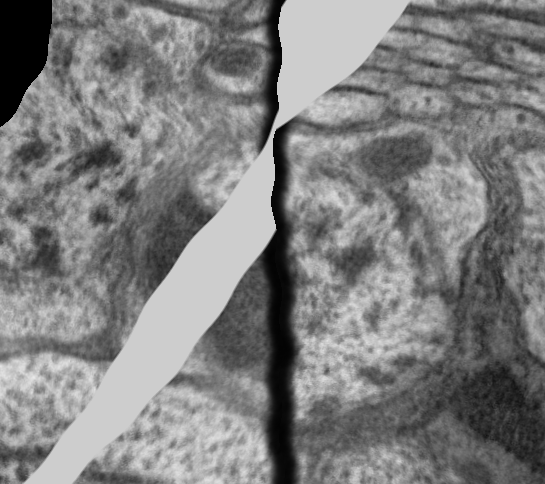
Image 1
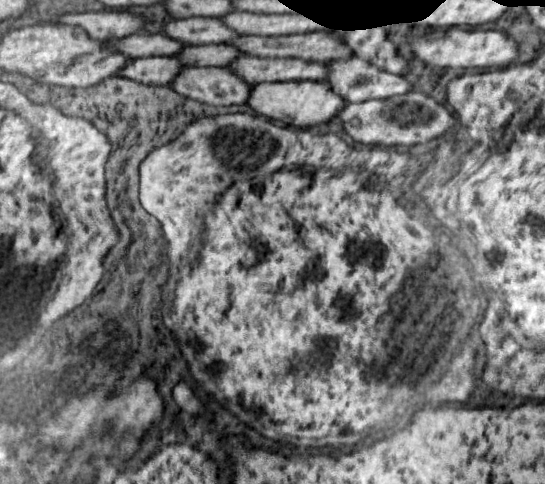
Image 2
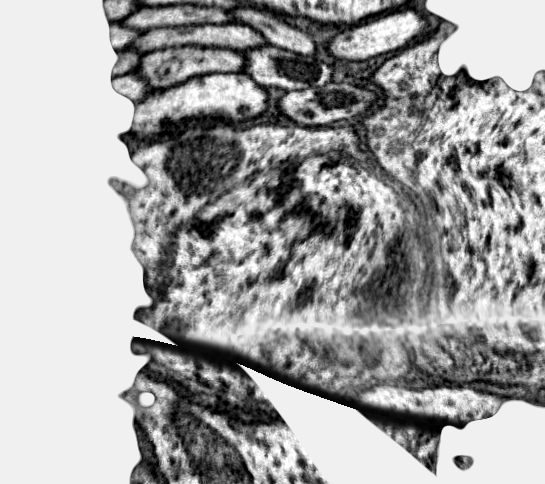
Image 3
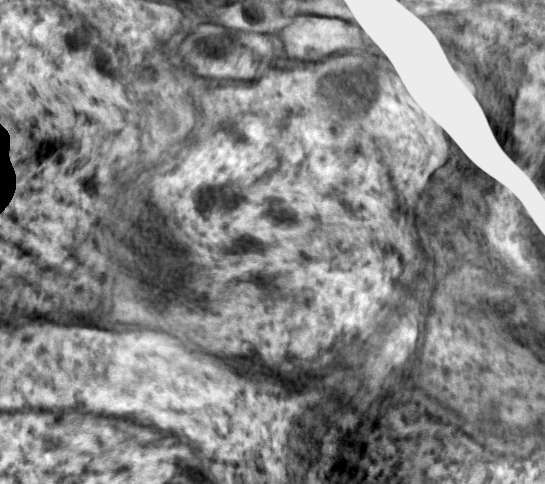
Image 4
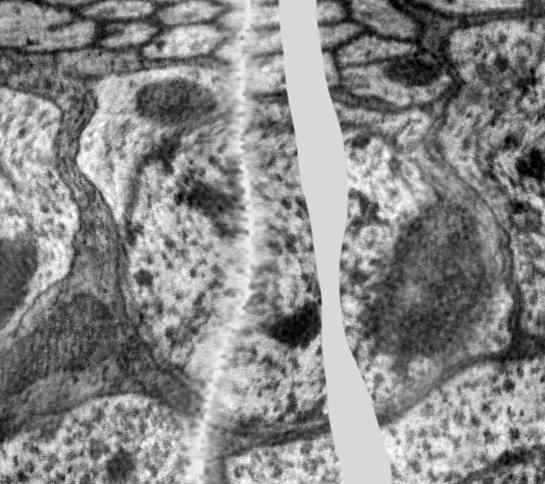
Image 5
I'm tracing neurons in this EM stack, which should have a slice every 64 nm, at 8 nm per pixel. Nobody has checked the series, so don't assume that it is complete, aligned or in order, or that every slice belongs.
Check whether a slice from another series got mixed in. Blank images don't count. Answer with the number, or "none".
none

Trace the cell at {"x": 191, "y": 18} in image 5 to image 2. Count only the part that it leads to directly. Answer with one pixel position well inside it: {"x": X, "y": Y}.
{"x": 221, "y": 55}

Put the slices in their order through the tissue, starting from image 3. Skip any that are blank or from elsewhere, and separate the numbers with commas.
3, 4, 2, 1, 5

